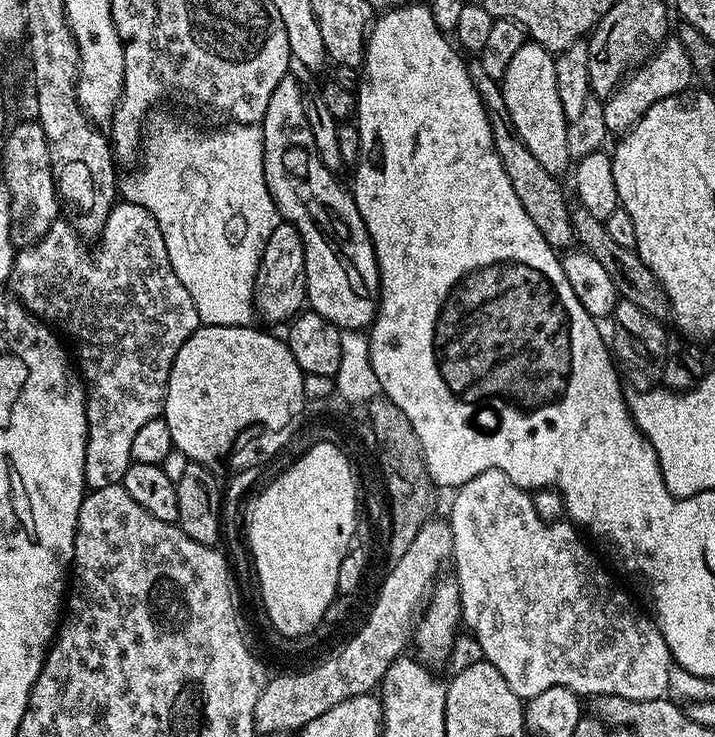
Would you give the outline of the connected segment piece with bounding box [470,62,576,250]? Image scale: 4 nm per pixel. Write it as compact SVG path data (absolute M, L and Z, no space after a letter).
M479 62L473 63L470 71L474 86L488 112L496 153L498 158L502 158L502 166L510 178L510 186L514 186L514 194L518 194L518 202L522 202L526 214L534 218L534 226L542 230L548 244L557 250L571 249L576 240L576 232L572 229L570 203L568 204L567 198L564 197L564 188L559 184L561 181L546 170L542 170L538 158L530 154L530 149L526 147L526 142L522 142L518 130L514 130L514 118L510 118L510 110L506 110L501 85L492 80L490 74L486 74L486 70L482 70Z

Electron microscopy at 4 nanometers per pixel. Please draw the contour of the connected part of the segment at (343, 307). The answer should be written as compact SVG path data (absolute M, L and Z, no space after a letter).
M289 74L278 82L278 90L270 94L266 114L262 121L264 129L264 173L266 186L276 203L281 217L295 226L305 248L305 274L308 283L307 303L311 311L322 314L331 324L343 329L371 329L380 303L380 271L376 251L370 242L366 222L358 214L351 191L340 185L340 176L331 172L322 162L314 146L314 134L310 134L310 122L306 122L305 93L300 93L300 84Z

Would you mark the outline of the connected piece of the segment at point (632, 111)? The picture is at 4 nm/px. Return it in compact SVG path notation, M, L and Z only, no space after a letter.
M677 38L665 39L656 49L653 56L648 57L643 64L628 73L616 86L615 92L603 101L606 126L609 133L623 134L630 131L654 106L654 102L662 102L662 98L670 98L683 92L693 83L694 71L686 49Z

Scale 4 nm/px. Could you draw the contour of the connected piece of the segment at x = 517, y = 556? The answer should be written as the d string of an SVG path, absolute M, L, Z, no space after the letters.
M486 468L469 475L467 482L455 489L452 500L452 560L456 564L454 579L460 588L460 615L466 628L476 635L475 647L484 652L484 659L491 662L506 678L506 686L514 690L520 699L527 702L533 700L542 690L550 690L550 686L566 686L581 698L598 696L617 696L627 700L659 700L668 692L670 670L674 661L666 646L666 638L662 638L660 627L651 615L643 616L640 608L616 585L616 580L600 565L600 560L584 545L585 537L581 535L575 524L561 518L552 523L543 521L534 508L532 496L525 489L519 488L502 470Z

